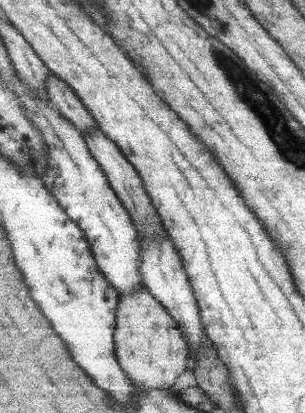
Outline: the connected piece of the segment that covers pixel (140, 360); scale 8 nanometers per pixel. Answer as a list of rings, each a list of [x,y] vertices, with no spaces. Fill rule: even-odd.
[[[144,285],[136,292],[121,297],[115,347],[121,367],[140,391],[170,389],[191,366],[189,344],[179,324]]]

